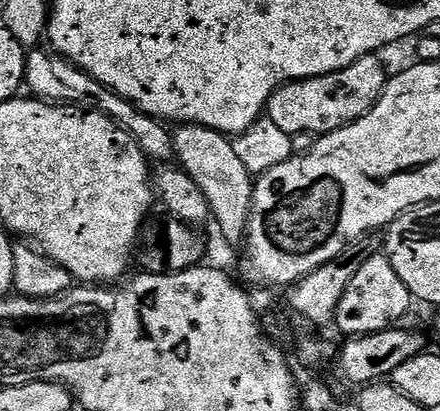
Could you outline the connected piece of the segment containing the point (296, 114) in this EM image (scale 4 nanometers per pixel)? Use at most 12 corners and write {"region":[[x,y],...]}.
{"region":[[382,56],[288,81],[266,120],[289,134],[332,133],[387,88]]}

